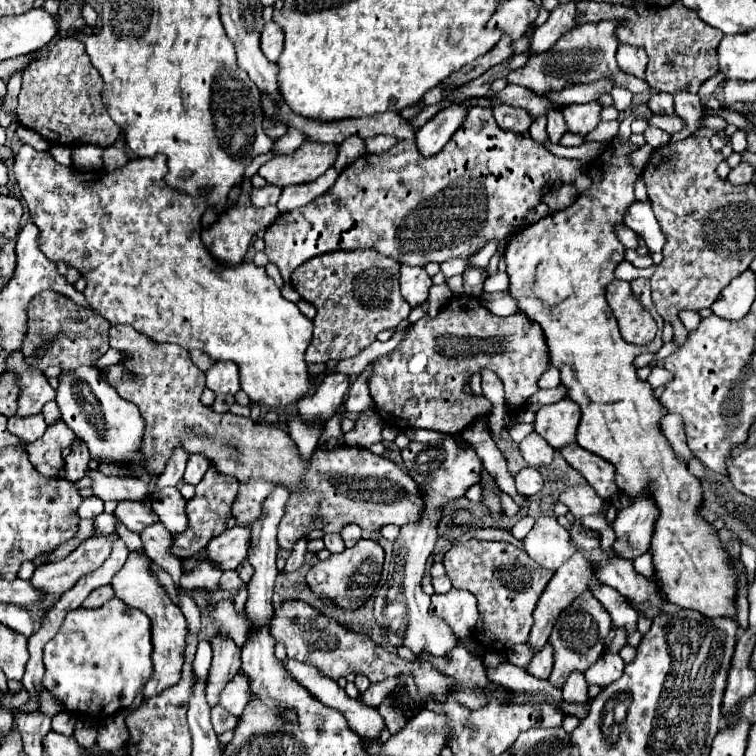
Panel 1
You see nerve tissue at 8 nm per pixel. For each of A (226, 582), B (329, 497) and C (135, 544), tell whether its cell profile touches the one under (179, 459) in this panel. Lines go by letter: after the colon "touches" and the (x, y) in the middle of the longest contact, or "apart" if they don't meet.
A: apart
B: touches (171, 455)
C: apart

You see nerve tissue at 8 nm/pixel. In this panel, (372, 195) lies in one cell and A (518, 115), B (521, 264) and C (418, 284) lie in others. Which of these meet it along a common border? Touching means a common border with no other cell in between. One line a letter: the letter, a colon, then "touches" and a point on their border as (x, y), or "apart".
A: touches (504, 128)
B: touches (589, 178)
C: touches (412, 265)

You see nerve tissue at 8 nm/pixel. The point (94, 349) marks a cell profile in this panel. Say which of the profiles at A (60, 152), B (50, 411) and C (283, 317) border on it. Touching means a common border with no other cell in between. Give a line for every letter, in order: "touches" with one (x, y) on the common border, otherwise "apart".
A: apart
B: apart
C: touches (102, 317)

